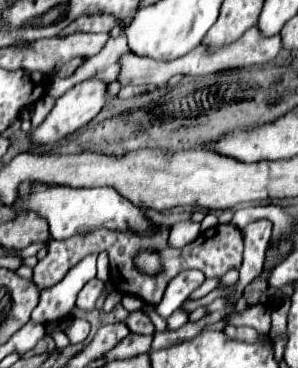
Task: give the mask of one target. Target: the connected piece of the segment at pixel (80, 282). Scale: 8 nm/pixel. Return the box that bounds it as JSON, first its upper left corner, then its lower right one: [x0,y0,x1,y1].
[31,255,97,327]

